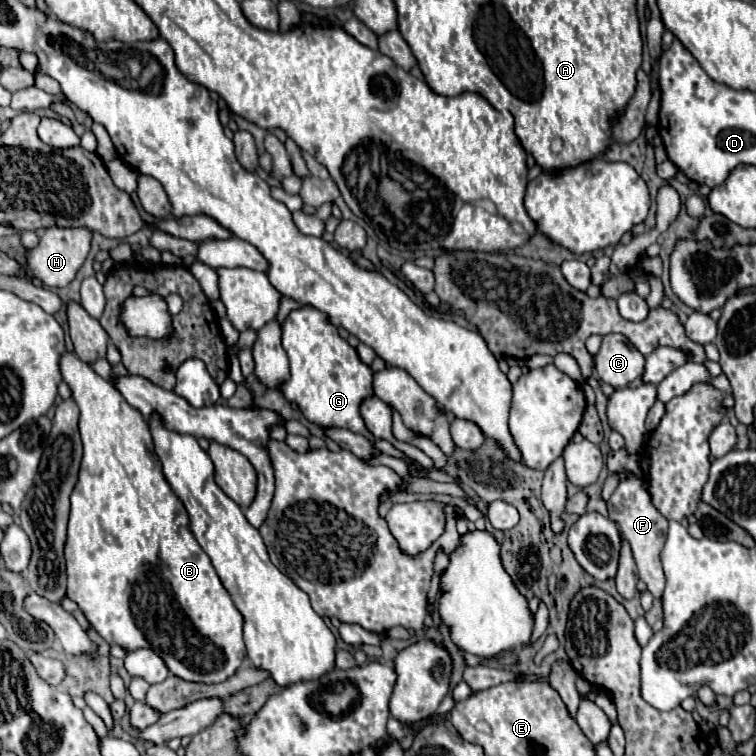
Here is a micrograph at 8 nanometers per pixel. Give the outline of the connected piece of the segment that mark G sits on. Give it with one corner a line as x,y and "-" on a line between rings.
297,308
283,322
283,348
291,362
291,374
279,384
279,392
287,402
295,402
303,416
317,426
339,426
375,440
359,414
363,398
371,396
371,368
365,366
355,348
351,348
335,326
315,308

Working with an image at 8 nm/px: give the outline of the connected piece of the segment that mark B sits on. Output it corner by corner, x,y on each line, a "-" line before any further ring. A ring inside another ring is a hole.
73,352
61,354
59,368
61,368
63,380
69,384
71,392
73,392
73,400
81,408
79,430
81,430
81,440
83,440
83,458
81,458
81,468
79,468
79,480
77,480
73,494
71,494
71,516
69,516
67,542
65,542
67,598
71,598
79,606
79,610
89,620
89,624
111,646
121,646
127,652
133,652
133,650
139,650
139,648
151,648
153,652
157,652
163,658
163,662
167,664
171,674
175,674
177,678
189,680
189,682
205,682
205,684
225,682
227,678
231,678
241,668
243,660
247,658
247,648
245,648
245,642
243,642
243,636
241,636
241,612
235,608
229,592
225,590
215,568
211,566
209,556
197,544
197,540
191,532
191,526
189,526
189,516
187,516
185,506
173,494
171,486
167,484
167,480
161,474
159,460
155,458
155,452
151,450
151,434
147,430
145,418
139,414
139,410
131,410
131,406
127,406
127,402
123,402
123,398
119,398
119,394
115,394
115,390
111,390
111,384
107,380
103,380
101,376
97,376
93,372
93,368
87,362
79,360
-
107,534
111,534
115,538
113,544
107,542

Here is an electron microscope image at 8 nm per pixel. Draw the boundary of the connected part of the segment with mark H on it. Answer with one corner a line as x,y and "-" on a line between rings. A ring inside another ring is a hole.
47,228
41,234
39,246
27,252
27,260
22,268
29,279
39,278
49,288
63,288
75,278
77,270
83,266
87,254
89,254
89,246
91,246
91,232
89,230
83,230
83,228
75,228
75,230

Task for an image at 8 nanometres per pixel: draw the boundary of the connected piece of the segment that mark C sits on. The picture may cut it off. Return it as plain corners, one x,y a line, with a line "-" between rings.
607,334
603,336
603,344
595,356
595,368
597,368
597,376
611,384
613,388
625,388
629,386
633,380
637,380
643,374
643,366
645,366
645,358
643,354
639,354
639,350
635,350
627,338
623,338
621,334

